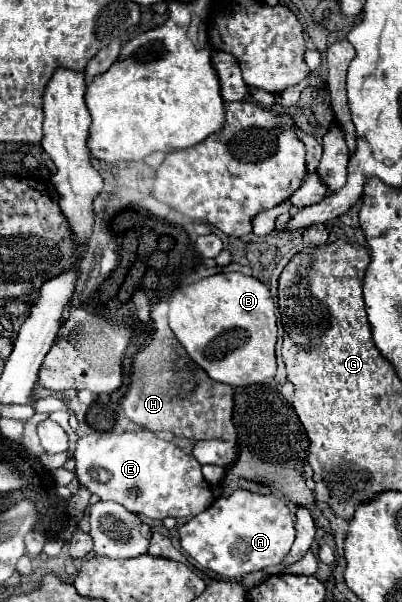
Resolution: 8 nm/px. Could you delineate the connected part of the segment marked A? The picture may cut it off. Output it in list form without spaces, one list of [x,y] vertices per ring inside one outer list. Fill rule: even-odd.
[[[235,491],[227,499],[213,501],[203,513],[181,525],[179,535],[183,551],[197,567],[207,569],[221,579],[239,579],[281,563],[295,541],[295,527],[291,511],[283,499],[275,495]]]

